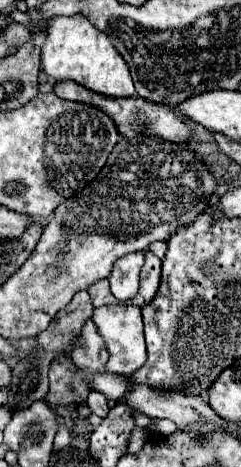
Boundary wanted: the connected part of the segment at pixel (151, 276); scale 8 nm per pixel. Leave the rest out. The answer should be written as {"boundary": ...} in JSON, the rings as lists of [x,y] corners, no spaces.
{"boundary":[[[145,252],[145,264],[143,264],[143,270],[141,270],[139,294],[133,300],[127,300],[125,304],[139,306],[139,308],[147,306],[155,298],[155,294],[157,294],[159,282],[161,282],[161,260],[155,254]]]}

